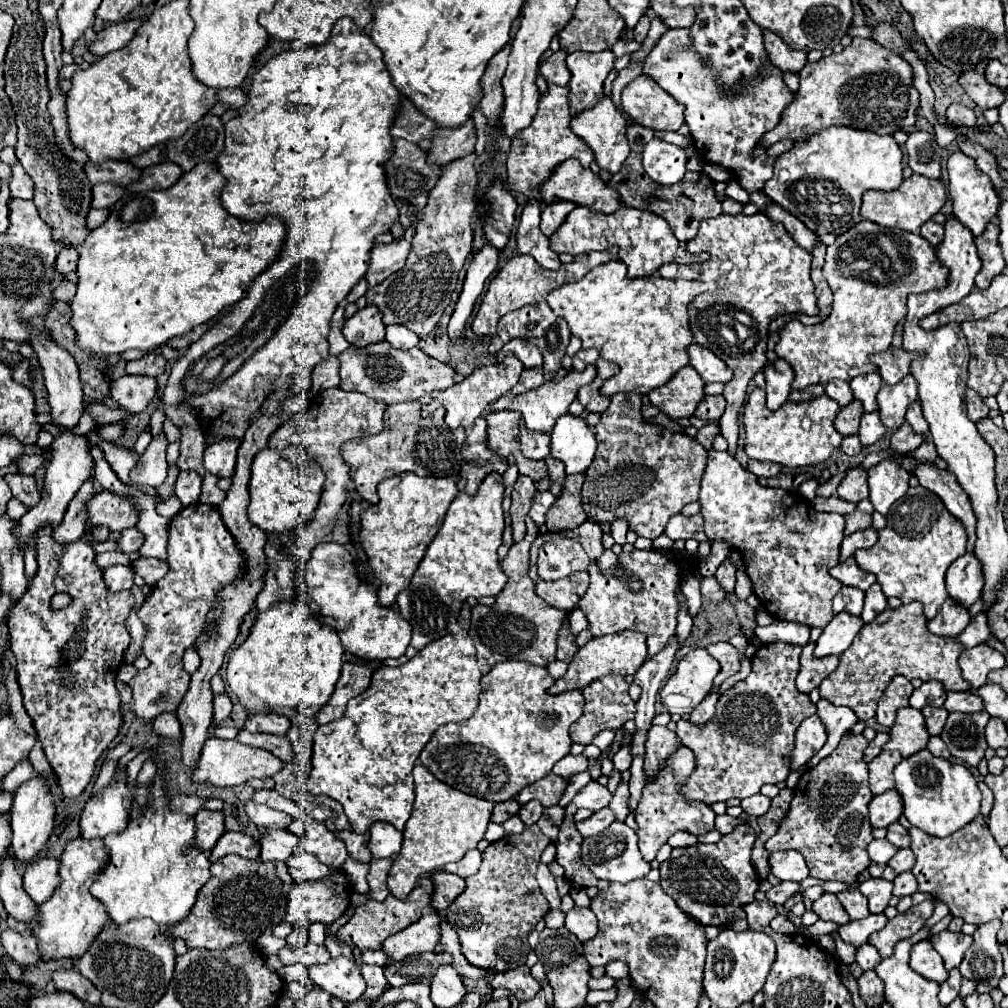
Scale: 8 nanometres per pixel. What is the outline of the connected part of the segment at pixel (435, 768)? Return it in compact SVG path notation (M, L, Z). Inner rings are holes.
M508 661L498 663L490 669L488 675L482 677L482 693L480 693L480 705L474 713L474 717L460 721L460 723L448 723L442 725L428 745L420 753L420 763L440 781L446 785L476 795L480 799L488 799L494 803L508 801L516 797L526 785L532 785L534 781L546 777L554 763L560 761L570 753L570 725L582 715L584 697L580 691L566 691L562 695L548 695L547 690L555 680L549 675L546 667L530 665L524 661Z

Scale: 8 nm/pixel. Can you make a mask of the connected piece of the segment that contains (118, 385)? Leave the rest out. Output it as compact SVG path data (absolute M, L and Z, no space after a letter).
M124 375L112 383L110 397L118 407L130 413L140 413L156 397L156 379L142 375Z

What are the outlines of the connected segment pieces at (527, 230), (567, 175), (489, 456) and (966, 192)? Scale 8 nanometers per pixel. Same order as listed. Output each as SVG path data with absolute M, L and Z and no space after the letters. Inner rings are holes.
M536 199L526 203L516 233L518 251L522 255L532 255L544 269L558 269L562 263L558 259L558 253L550 249L548 237L540 231L540 213L542 209Z
M568 159L558 165L552 177L540 185L540 193L546 203L554 199L566 199L574 201L576 205L606 213L614 213L622 207L618 191L608 187L600 175L582 167L578 159Z
M478 417L466 443L462 447L462 469L458 479L458 489L466 495L476 495L480 483L488 473L504 473L508 469L508 461L498 457L488 449L488 433L486 419Z
M956 151L954 155L950 155L948 159L948 177L950 177L950 195L952 195L952 201L954 201L954 217L966 225L974 237L982 235L986 225L996 217L996 211L998 211L998 193L990 181L988 175L984 175L978 167L976 167L976 161L966 157L962 151Z

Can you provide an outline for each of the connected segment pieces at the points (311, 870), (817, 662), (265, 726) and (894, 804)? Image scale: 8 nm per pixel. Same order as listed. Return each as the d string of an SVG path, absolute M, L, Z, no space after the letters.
M300 843L296 845L292 857L286 861L286 867L288 867L288 873L292 875L294 883L330 877L330 869L326 865L322 865L312 853L306 853Z
M810 641L800 655L800 673L796 677L796 687L800 693L810 693L814 687L818 687L836 667L838 667L838 657L830 655L830 657L814 657L814 643Z
M258 713L246 719L244 729L248 729L250 733L264 731L264 733L274 733L274 735L286 735L286 731L290 729L290 721L278 713L266 713L266 715Z
M890 789L882 795L876 795L870 801L870 821L872 827L888 827L890 823L898 821L904 811L902 797L896 789Z

